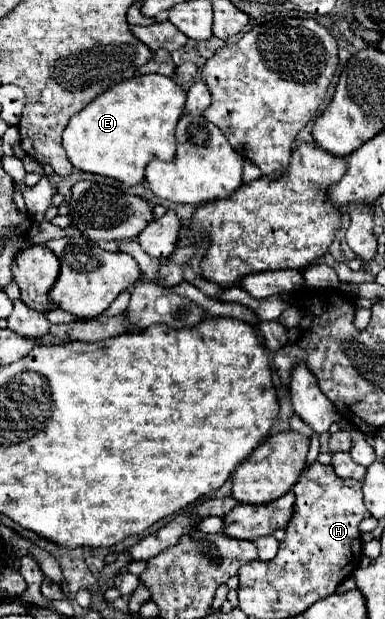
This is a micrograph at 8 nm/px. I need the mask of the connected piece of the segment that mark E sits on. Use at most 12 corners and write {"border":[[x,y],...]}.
{"border":[[117,83],[69,119],[67,157],[125,185],[175,159],[183,87]]}

